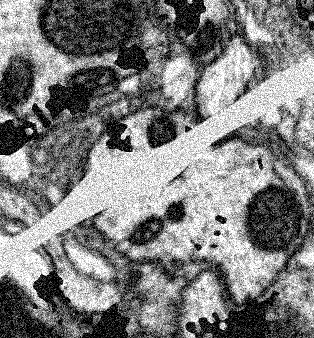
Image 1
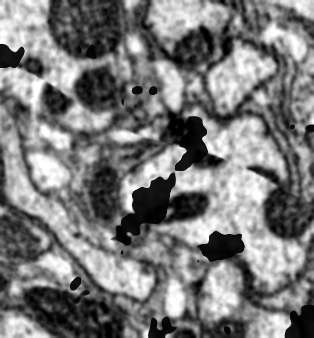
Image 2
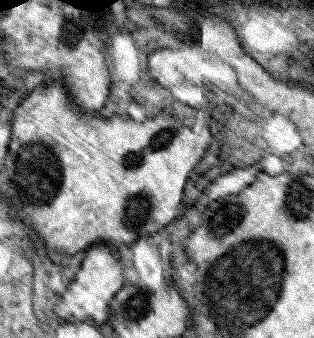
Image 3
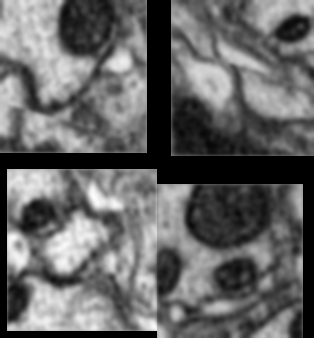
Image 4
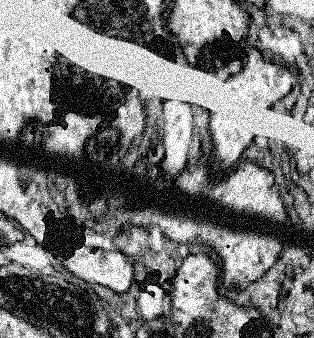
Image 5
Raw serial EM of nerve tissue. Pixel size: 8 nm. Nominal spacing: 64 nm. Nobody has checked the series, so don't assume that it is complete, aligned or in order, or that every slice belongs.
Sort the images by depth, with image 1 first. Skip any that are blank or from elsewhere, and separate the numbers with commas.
1, 4, 3, 5, 2

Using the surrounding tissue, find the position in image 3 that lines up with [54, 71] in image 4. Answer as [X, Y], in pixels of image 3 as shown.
[54, 115]

